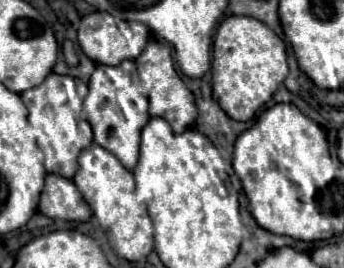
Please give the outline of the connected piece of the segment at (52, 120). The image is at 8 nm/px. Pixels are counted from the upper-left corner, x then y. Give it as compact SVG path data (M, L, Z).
M51 73L45 79L45 83L37 85L29 91L23 91L21 99L23 99L25 107L29 109L29 125L35 129L37 145L45 155L47 173L55 173L55 175L71 179L77 171L77 155L83 147L89 145L89 139L85 139L81 135L81 131L77 129L77 117L71 111L71 107L67 105L67 95L61 85L61 75Z

